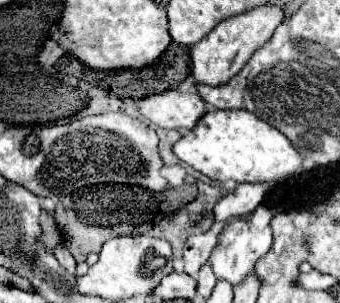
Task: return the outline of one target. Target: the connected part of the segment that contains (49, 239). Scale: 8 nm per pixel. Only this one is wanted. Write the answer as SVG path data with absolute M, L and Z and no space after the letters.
M42 210L40 214L40 228L42 228L42 236L40 236L40 244L46 248L46 252L54 252L54 248L64 242L64 236L58 228L58 222L52 214L48 214L46 210Z

